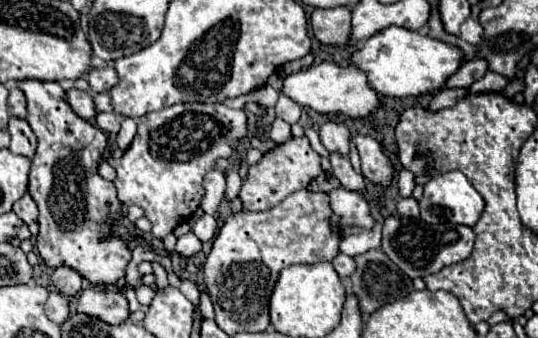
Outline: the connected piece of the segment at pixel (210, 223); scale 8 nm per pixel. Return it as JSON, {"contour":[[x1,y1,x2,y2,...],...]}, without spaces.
{"contour":[[204,215,204,217,198,219,198,221,190,219,188,225,192,227,192,231,196,233,196,237,198,237,202,243,204,243,204,241,210,241,210,239,216,235,216,229,218,229,218,223,216,223,216,219,214,219,212,215]]}

